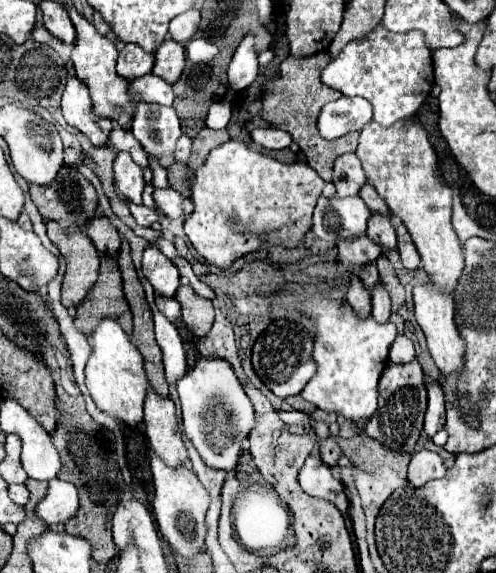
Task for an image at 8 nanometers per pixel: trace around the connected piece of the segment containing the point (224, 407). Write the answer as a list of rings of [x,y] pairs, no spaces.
[[[198,358],[196,364],[186,370],[186,376],[178,378],[176,388],[182,402],[184,434],[210,468],[230,472],[240,458],[244,438],[248,438],[254,428],[254,406],[232,364],[222,358]]]

